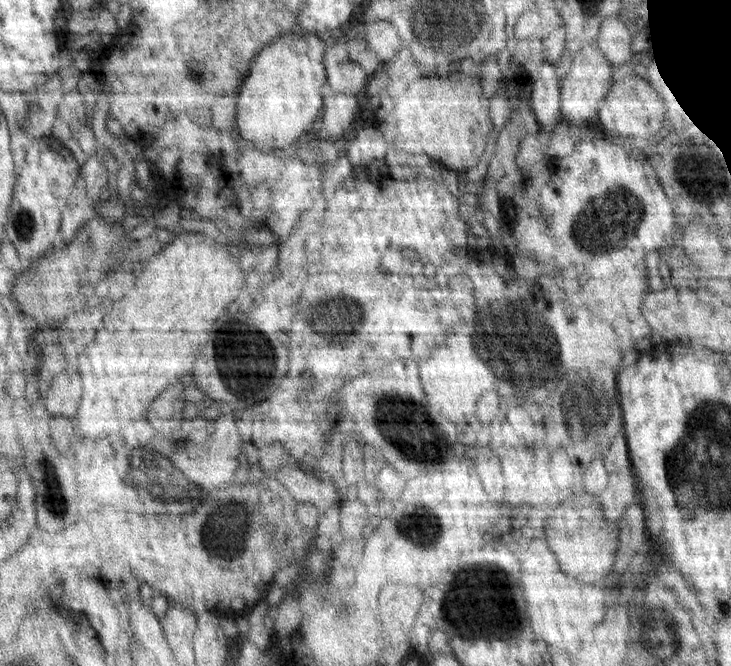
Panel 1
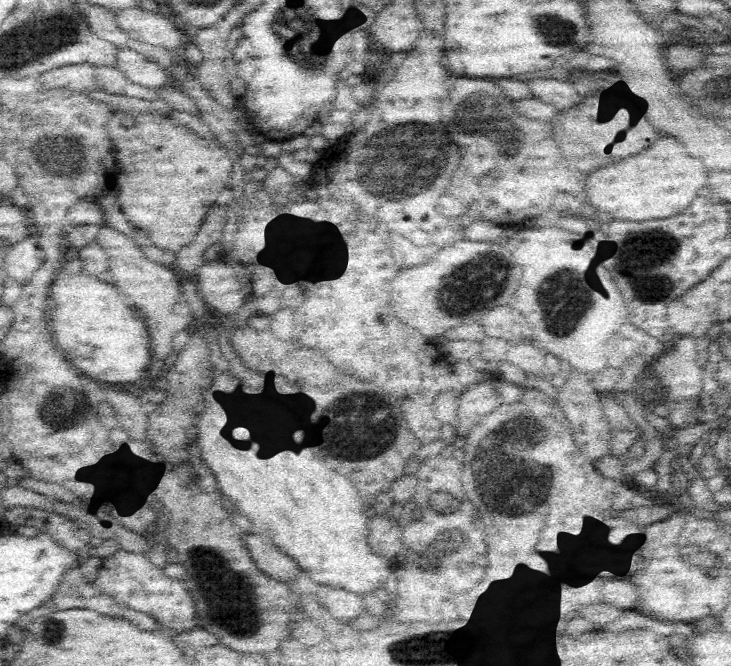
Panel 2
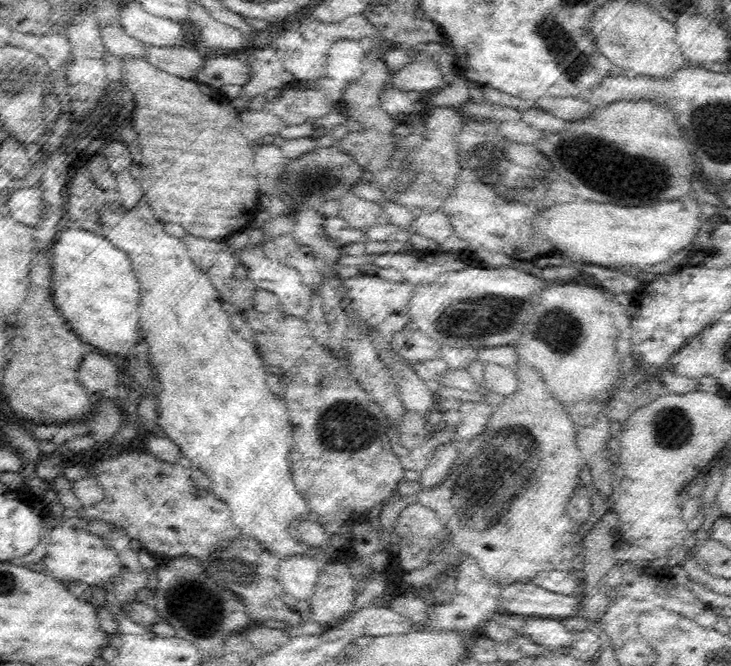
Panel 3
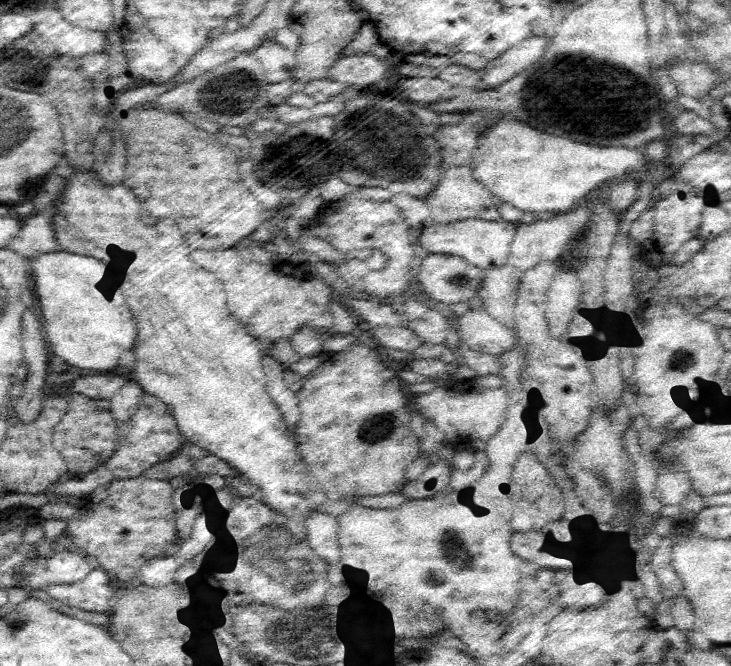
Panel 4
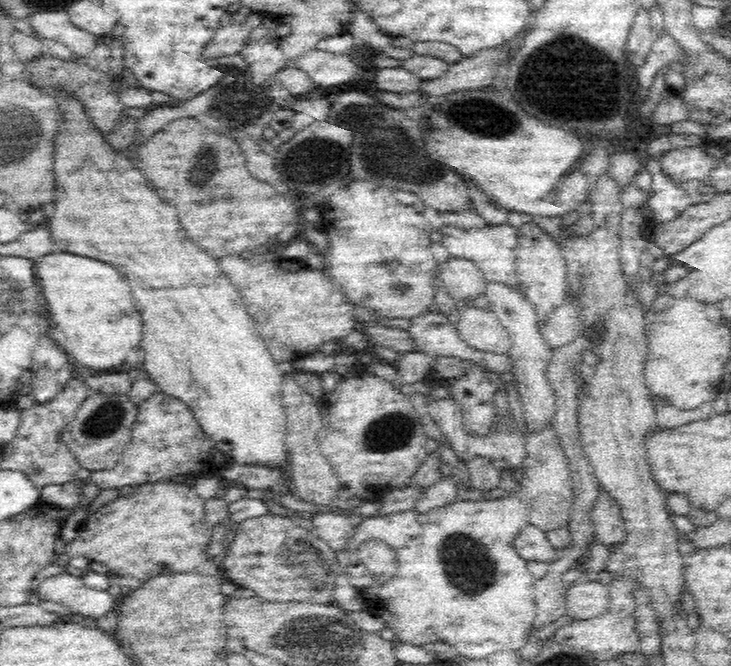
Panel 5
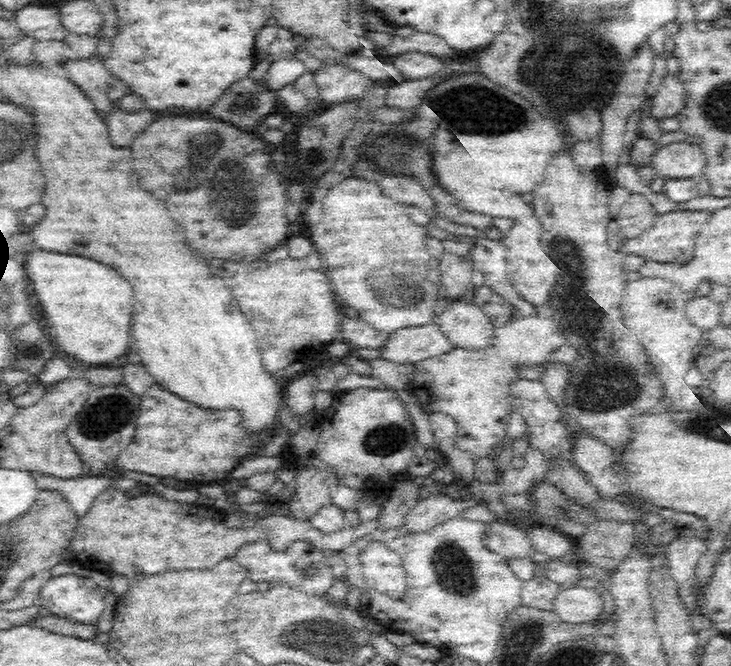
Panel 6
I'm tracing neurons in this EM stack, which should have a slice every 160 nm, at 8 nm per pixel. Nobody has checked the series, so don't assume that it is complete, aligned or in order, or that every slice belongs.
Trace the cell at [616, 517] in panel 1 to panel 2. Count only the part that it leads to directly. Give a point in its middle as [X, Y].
[562, 96]

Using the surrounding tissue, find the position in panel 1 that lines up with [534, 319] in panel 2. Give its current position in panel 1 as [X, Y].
[397, 507]

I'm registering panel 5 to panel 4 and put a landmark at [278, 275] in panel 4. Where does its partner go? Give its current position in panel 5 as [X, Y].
[292, 281]

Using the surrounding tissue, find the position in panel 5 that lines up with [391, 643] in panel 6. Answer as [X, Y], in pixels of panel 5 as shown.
[395, 639]

